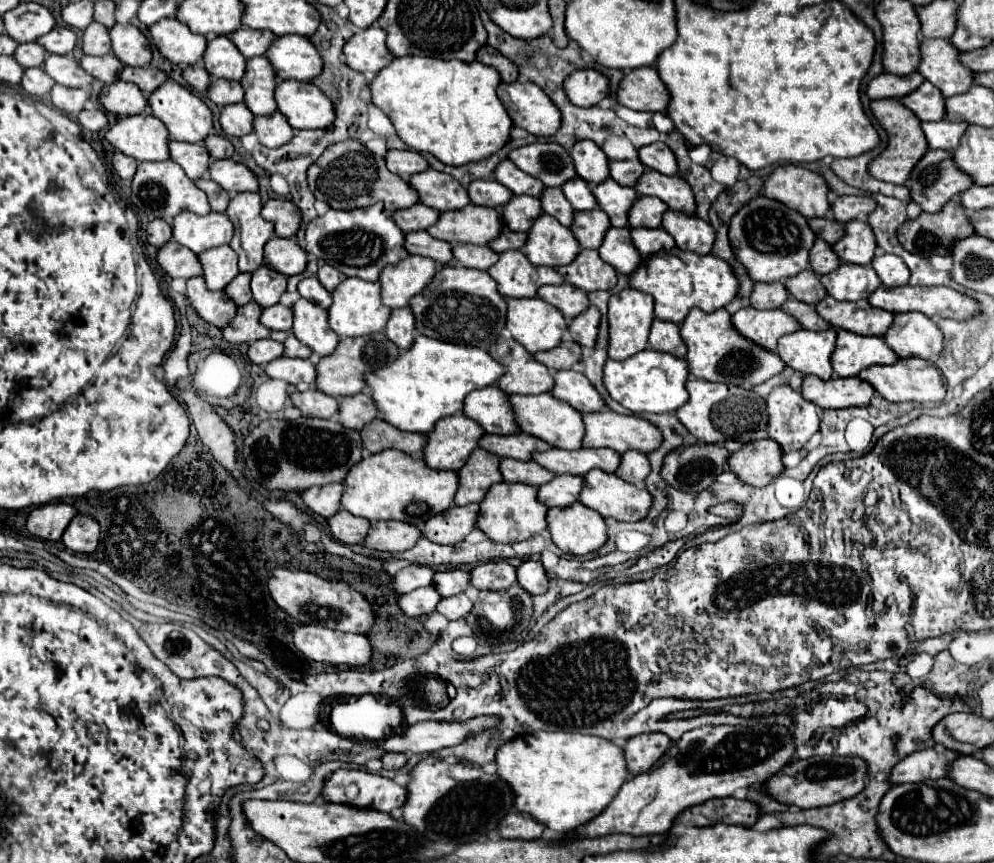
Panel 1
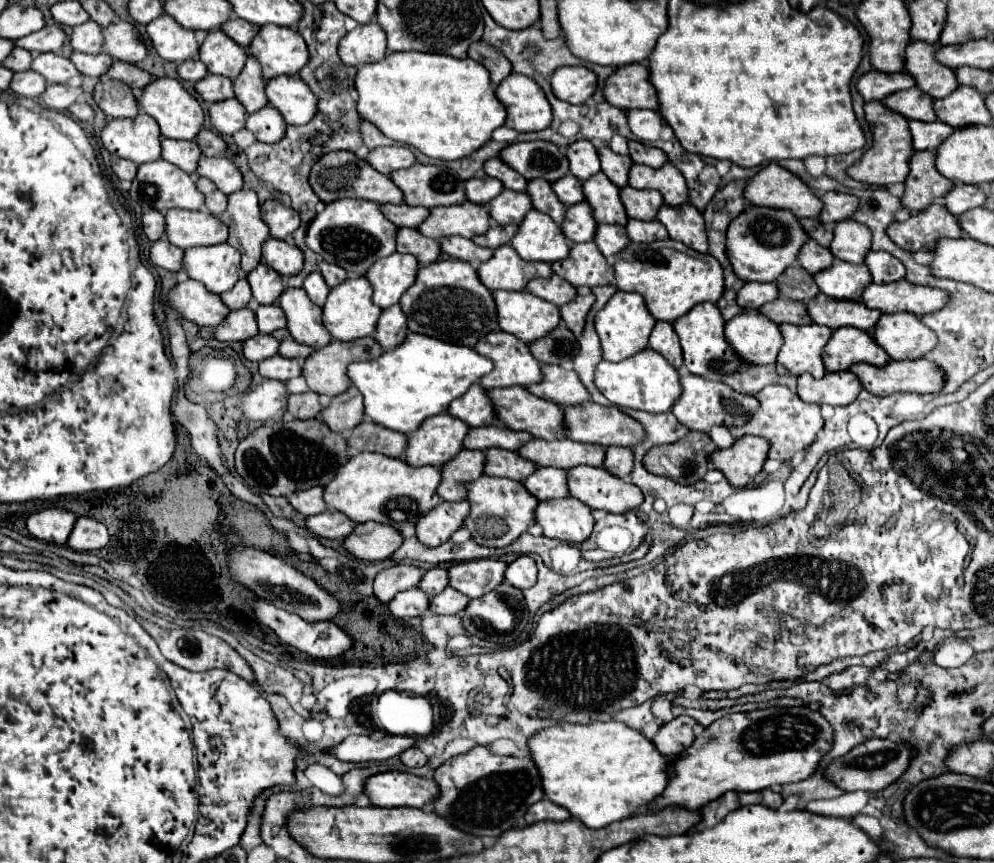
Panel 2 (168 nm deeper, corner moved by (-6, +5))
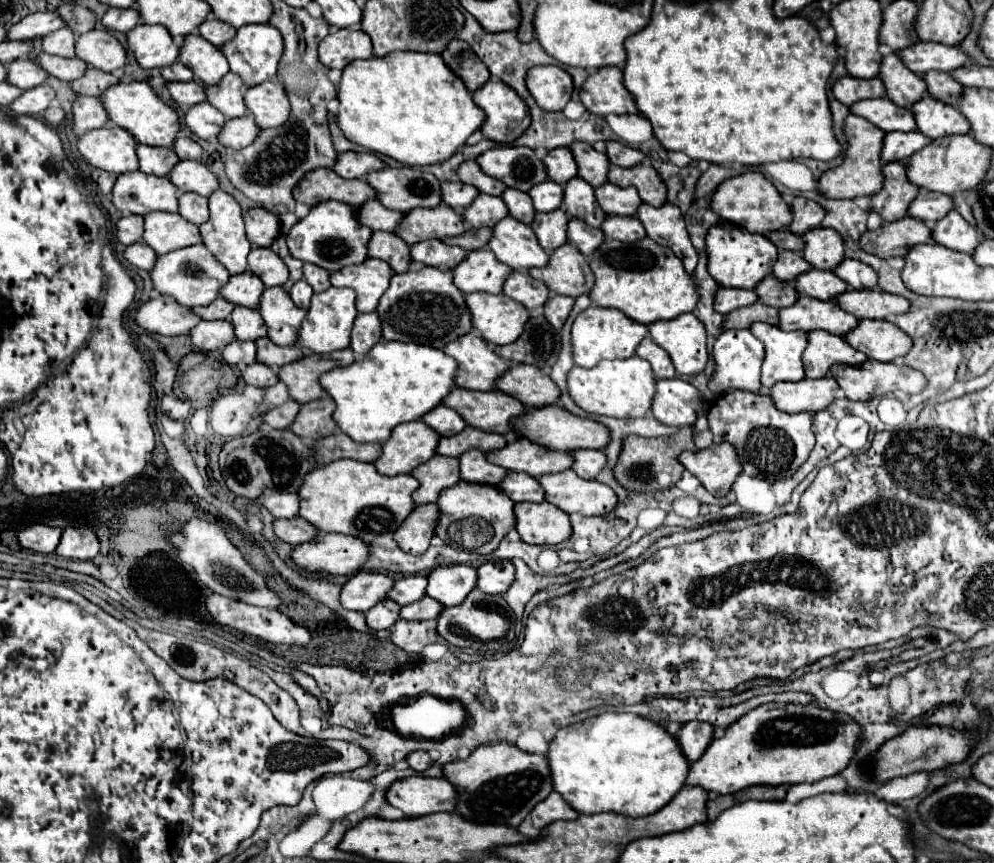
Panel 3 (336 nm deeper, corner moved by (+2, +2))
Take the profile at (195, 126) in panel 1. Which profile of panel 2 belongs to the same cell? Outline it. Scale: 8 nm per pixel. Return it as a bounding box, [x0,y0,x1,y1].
[137,78,205,140]

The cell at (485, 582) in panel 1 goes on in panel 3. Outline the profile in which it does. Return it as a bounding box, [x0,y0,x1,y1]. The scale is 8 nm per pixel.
[427,565,477,607]

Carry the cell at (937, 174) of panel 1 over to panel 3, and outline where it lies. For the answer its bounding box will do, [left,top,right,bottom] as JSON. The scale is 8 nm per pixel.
[871,161,919,221]

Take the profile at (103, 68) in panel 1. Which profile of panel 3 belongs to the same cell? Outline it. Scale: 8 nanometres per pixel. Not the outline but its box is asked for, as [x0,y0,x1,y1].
[39,53,87,81]

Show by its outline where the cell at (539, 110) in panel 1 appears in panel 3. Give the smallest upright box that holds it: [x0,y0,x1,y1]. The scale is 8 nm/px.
[473,81,529,143]

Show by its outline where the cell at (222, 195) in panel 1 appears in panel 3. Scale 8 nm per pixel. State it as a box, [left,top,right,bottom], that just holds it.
[179,193,209,225]

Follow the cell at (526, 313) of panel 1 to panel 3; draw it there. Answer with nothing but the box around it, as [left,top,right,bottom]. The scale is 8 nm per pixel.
[465,293,531,345]

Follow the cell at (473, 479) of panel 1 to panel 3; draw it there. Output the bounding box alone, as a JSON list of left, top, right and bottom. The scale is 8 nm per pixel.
[413,455,461,505]

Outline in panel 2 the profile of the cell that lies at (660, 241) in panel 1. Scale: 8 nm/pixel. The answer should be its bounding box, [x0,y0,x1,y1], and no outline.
[625,218,669,242]

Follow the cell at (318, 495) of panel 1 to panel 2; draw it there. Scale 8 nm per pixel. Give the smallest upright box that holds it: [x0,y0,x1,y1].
[287,488,325,516]

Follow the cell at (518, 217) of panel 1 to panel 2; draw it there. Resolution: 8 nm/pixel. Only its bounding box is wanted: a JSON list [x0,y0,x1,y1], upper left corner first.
[489,190,533,224]

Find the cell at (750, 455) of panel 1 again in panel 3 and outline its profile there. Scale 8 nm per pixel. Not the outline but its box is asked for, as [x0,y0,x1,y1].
[679,443,741,497]

